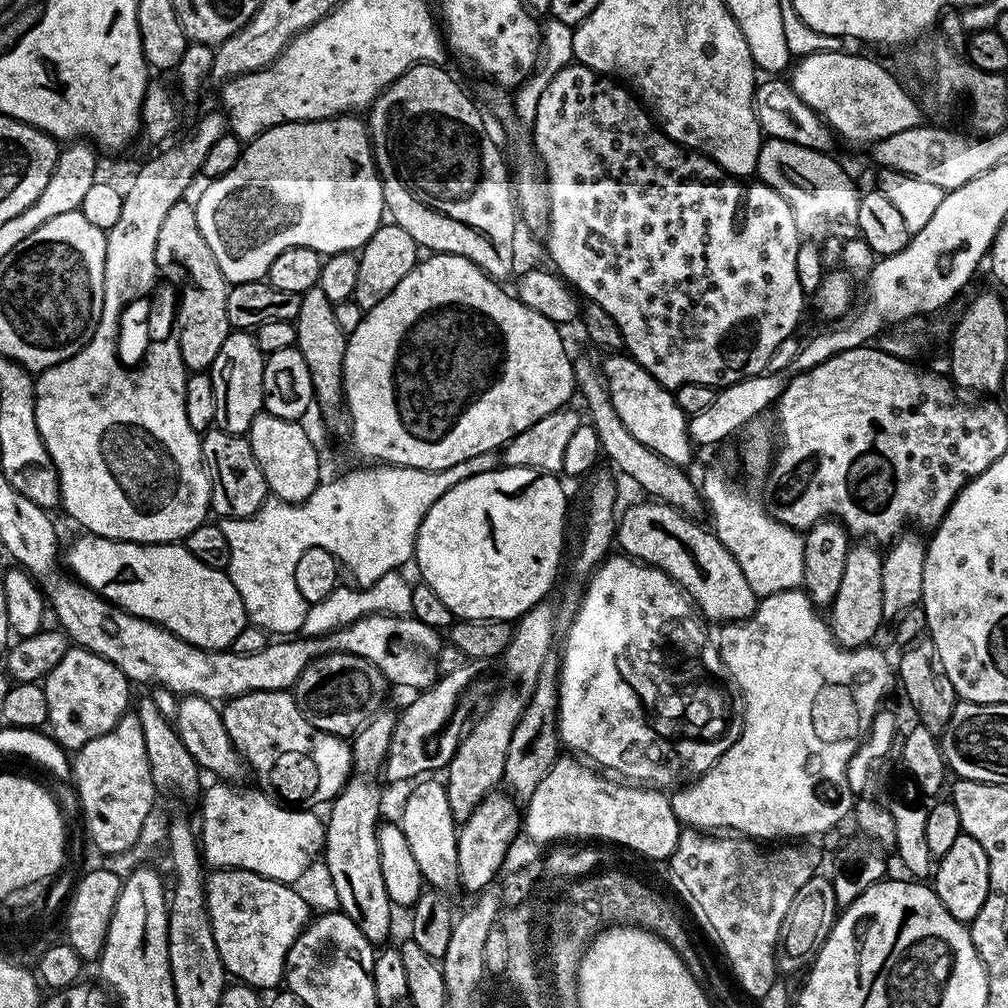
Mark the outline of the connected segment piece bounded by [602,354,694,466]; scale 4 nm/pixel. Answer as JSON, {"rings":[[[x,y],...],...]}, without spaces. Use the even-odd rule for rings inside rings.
{"rings":[[[608,354],[602,360],[602,375],[608,386],[610,402],[622,418],[622,426],[642,442],[642,446],[650,446],[662,458],[681,466],[688,466],[692,460],[694,445],[688,436],[689,417],[678,406],[675,395],[663,388],[637,360],[627,354]]]}

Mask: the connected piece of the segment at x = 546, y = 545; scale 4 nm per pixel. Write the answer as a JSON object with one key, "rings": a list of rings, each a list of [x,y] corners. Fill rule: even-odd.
{"rings":[[[497,466],[496,469],[485,470],[477,476],[466,478],[458,482],[426,514],[422,526],[416,535],[416,551],[414,564],[420,567],[419,579],[428,584],[429,590],[437,595],[437,598],[452,612],[453,617],[461,620],[507,620],[515,622],[529,612],[535,604],[540,603],[549,595],[552,583],[556,580],[556,571],[560,568],[560,551],[564,548],[564,515],[568,512],[568,500],[564,497],[564,488],[560,485],[561,477],[551,472],[540,472],[536,468],[506,468]]]}

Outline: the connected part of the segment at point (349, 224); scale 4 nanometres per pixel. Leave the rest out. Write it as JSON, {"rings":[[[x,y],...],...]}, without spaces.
{"rings":[[[356,114],[331,116],[329,120],[301,120],[299,124],[279,124],[266,130],[261,136],[247,141],[241,151],[236,165],[226,174],[207,181],[200,200],[195,201],[198,230],[202,230],[202,238],[206,238],[206,246],[210,246],[210,254],[214,254],[214,262],[218,262],[218,270],[228,279],[229,285],[245,284],[255,280],[264,280],[270,270],[270,262],[282,254],[282,250],[290,250],[294,246],[306,246],[327,258],[339,252],[353,252],[363,248],[366,241],[378,230],[386,216],[384,207],[384,191],[380,181],[380,171],[376,169],[376,158],[372,154],[372,141],[363,119]]]}

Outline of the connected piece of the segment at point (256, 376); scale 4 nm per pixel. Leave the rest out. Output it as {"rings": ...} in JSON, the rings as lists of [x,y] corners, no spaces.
{"rings":[[[248,330],[229,331],[218,358],[214,358],[210,375],[214,382],[215,427],[235,436],[244,436],[264,406],[264,362],[266,353]]]}

